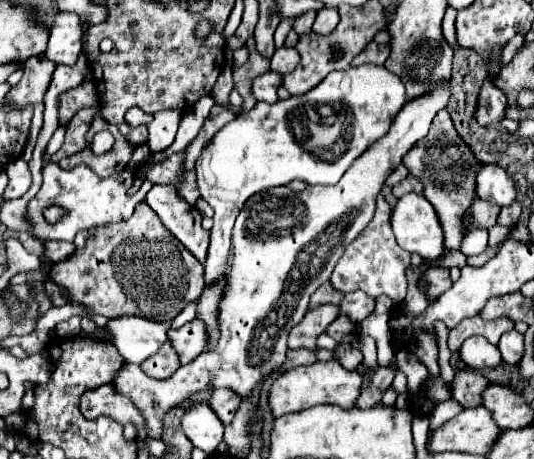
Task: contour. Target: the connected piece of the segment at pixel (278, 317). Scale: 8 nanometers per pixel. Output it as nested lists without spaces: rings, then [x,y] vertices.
[[[451,79],[439,81],[431,93],[421,97],[409,99],[403,109],[393,119],[389,133],[375,141],[367,153],[351,163],[339,183],[335,185],[309,185],[307,189],[295,193],[289,187],[275,187],[263,193],[255,193],[251,201],[247,201],[235,221],[233,227],[233,249],[231,249],[231,269],[225,277],[225,293],[219,301],[219,341],[213,349],[201,353],[193,363],[181,365],[175,375],[167,381],[147,377],[139,365],[123,365],[115,375],[115,387],[119,393],[127,395],[135,405],[139,405],[145,421],[147,421],[147,435],[161,439],[161,421],[167,409],[173,409],[187,401],[193,393],[205,389],[207,385],[213,387],[229,387],[235,389],[241,397],[247,397],[251,389],[267,375],[271,375],[273,367],[281,365],[287,353],[287,337],[289,331],[303,321],[311,295],[331,277],[333,267],[343,255],[343,249],[367,227],[371,221],[371,213],[375,213],[375,193],[383,189],[387,175],[401,163],[403,155],[421,141],[437,111],[445,109],[451,97]]]

